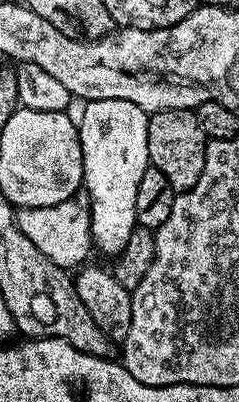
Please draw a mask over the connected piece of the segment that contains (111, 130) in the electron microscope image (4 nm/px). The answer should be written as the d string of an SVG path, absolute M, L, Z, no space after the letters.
M100 99L88 101L81 106L82 118L77 118L78 138L82 148L84 163L84 190L91 201L90 239L95 250L107 253L110 259L124 251L124 243L128 243L128 235L138 225L136 219L136 191L140 188L140 179L144 179L144 171L151 168L148 155L148 123L150 118L136 103L128 103L124 99Z

